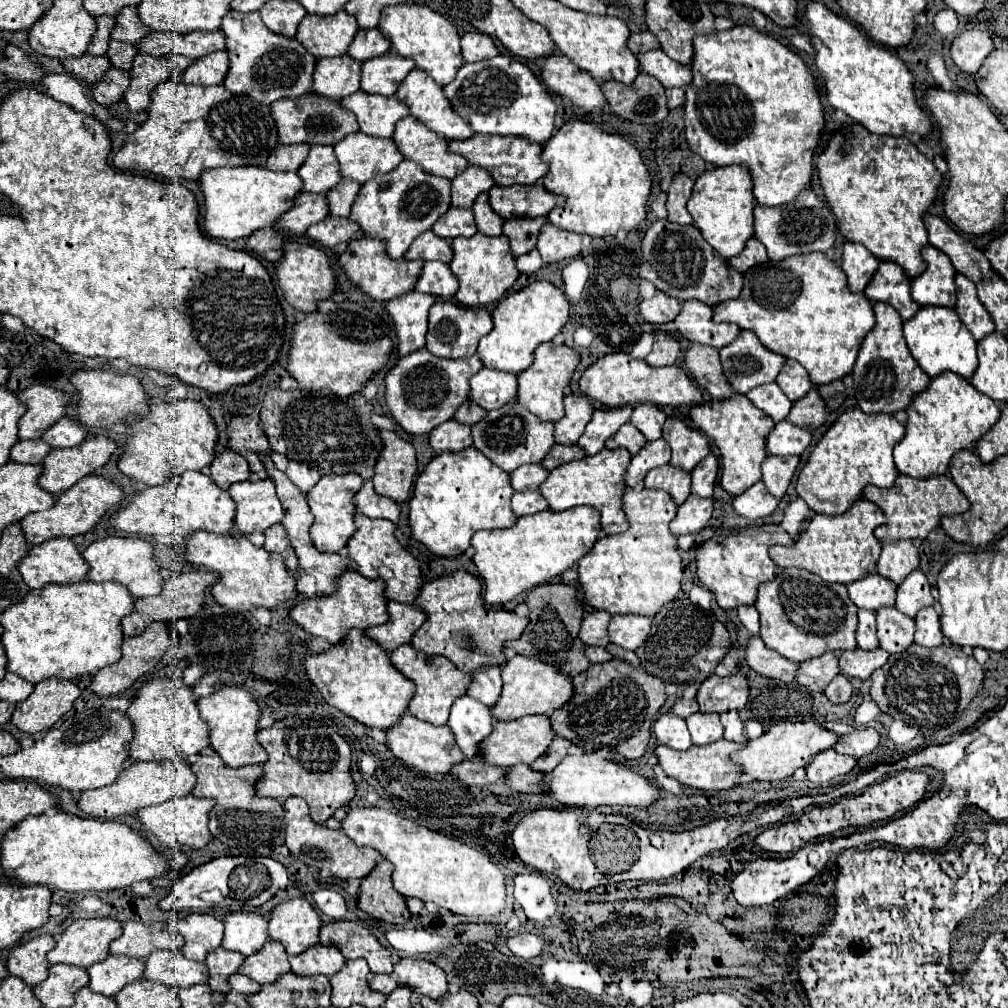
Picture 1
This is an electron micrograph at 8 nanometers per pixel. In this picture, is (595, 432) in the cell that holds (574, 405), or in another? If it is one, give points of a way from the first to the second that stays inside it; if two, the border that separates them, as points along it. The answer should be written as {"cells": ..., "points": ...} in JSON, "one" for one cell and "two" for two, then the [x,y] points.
{"cells":"two","points":[[577,443],[596,410]]}

